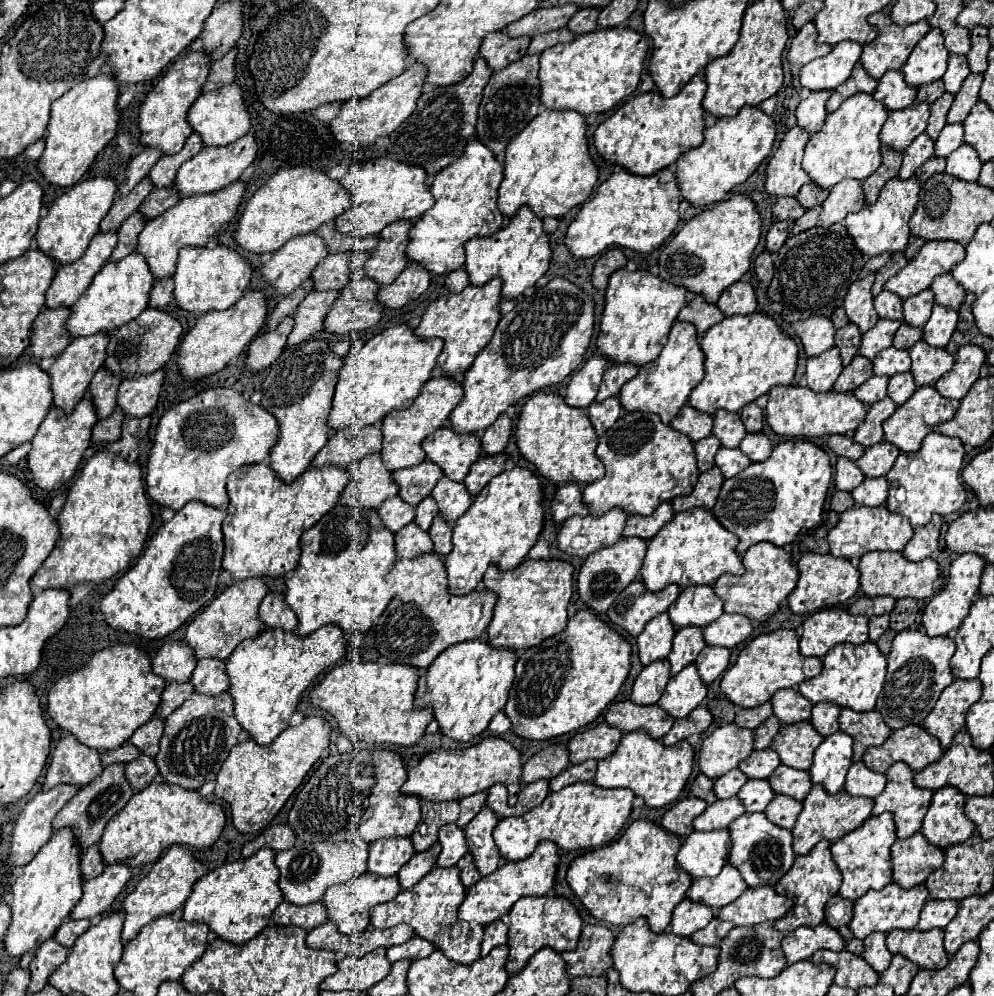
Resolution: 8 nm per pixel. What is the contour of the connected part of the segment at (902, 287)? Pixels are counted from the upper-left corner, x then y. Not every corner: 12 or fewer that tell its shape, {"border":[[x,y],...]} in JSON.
{"border":[[951,240],[925,242],[885,290],[903,300],[965,258]]}

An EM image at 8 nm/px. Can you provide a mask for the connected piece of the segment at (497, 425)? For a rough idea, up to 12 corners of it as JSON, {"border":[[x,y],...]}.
{"border":[[503,412],[481,432],[483,454],[499,454],[509,444],[513,420]]}

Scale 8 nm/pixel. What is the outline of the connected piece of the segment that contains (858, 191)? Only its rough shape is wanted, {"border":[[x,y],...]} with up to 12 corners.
{"border":[[843,180],[829,190],[821,226],[841,222],[865,204],[863,184]]}

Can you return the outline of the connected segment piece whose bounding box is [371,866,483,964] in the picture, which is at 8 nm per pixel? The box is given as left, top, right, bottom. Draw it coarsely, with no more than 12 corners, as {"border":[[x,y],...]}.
{"border":[[457,866],[433,868],[371,910],[375,928],[409,924],[459,964],[481,950],[481,924],[457,928]]}

